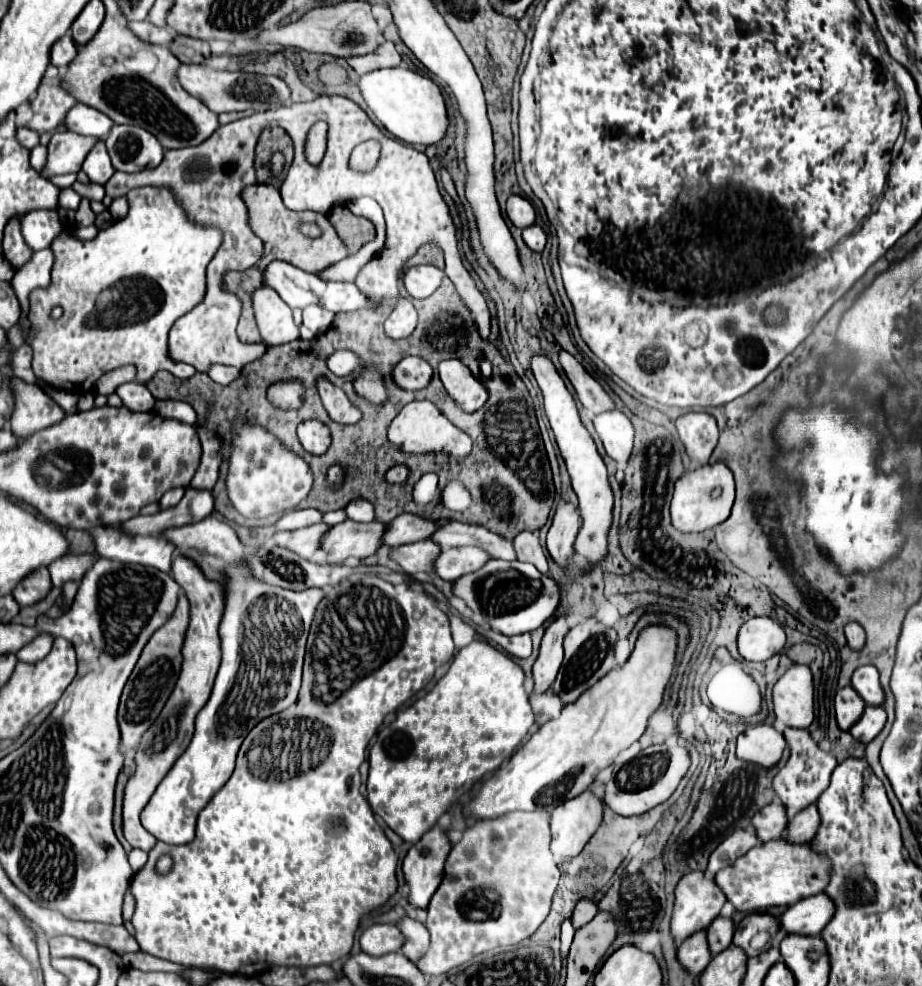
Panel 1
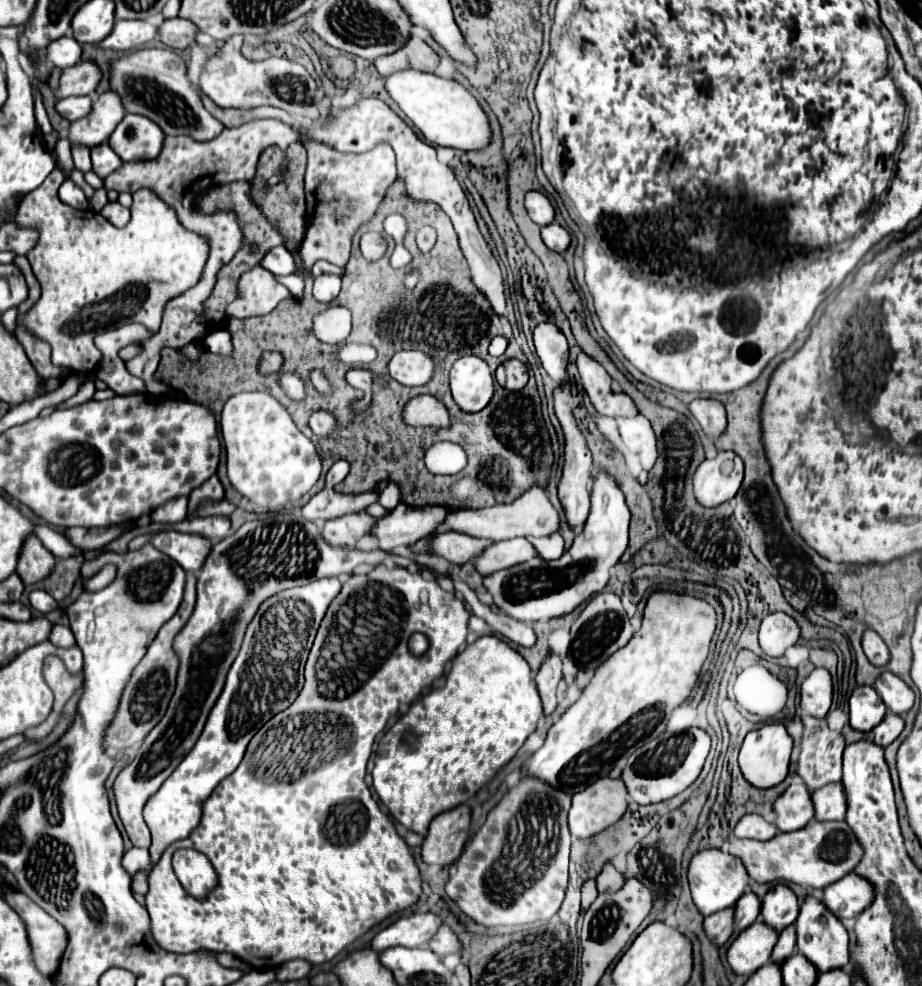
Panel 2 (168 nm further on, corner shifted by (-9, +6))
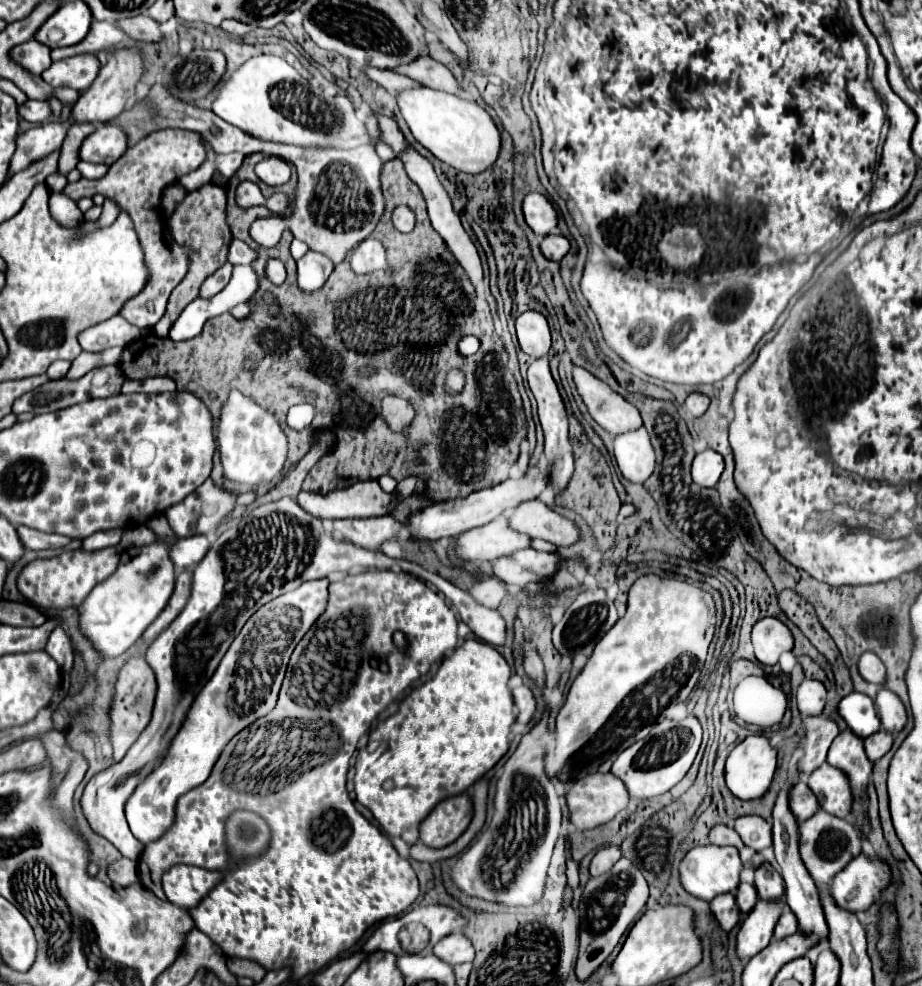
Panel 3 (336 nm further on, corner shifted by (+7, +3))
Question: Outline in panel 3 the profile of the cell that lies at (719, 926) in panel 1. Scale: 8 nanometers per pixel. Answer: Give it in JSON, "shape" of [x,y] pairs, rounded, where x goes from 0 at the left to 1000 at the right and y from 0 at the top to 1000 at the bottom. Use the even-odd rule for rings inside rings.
{"shape":[[[803,896],[803,900],[798,902],[798,914],[800,914],[803,924],[811,926],[820,918],[820,914],[822,914],[820,900],[816,896]]]}

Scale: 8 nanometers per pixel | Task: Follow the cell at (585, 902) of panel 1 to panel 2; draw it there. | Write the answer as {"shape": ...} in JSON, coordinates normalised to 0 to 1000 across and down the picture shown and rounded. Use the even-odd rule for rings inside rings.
{"shape":[[[657,876],[655,882],[646,888],[649,905],[668,905],[675,901],[675,897],[677,897],[677,888],[664,876]]]}

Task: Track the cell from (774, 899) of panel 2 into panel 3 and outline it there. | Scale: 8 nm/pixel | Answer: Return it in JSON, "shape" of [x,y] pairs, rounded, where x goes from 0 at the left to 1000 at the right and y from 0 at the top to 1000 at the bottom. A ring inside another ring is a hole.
{"shape":[[[826,875],[820,881],[818,898],[822,902],[824,912],[835,914],[835,912],[846,912],[850,908],[850,894],[848,894],[846,885],[835,875]]]}

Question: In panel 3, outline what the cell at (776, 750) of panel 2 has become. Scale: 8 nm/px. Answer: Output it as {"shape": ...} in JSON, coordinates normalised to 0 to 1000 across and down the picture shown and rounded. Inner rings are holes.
{"shape":[[[829,745],[809,747],[787,772],[787,794],[800,810],[826,808],[842,782],[842,760]]]}

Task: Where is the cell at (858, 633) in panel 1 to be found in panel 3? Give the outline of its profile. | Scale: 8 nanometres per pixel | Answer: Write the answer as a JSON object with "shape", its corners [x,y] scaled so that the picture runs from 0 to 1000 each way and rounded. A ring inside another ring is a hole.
{"shape":[[[937,662],[931,670],[931,681],[933,685],[950,695],[959,695],[961,693],[961,676],[959,672],[954,672],[954,668],[948,662]]]}

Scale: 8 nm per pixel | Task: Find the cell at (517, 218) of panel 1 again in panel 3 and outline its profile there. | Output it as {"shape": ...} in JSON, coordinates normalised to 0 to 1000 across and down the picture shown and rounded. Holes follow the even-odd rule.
{"shape":[[[573,196],[568,202],[570,226],[584,240],[594,238],[605,228],[605,214],[597,202],[586,196]]]}

